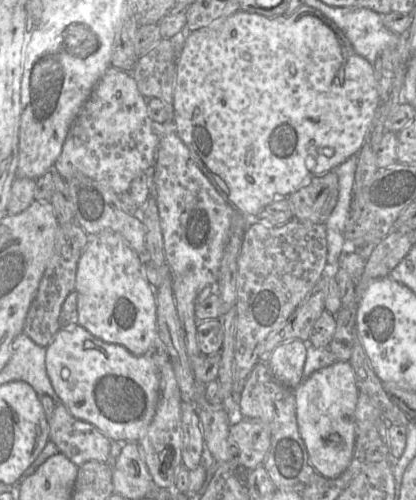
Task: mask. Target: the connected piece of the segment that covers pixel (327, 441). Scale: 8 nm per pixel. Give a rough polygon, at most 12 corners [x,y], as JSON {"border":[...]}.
{"border":[[349,361],[294,389],[299,433],[316,472],[353,459],[359,390]]}

